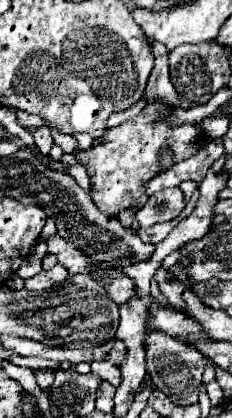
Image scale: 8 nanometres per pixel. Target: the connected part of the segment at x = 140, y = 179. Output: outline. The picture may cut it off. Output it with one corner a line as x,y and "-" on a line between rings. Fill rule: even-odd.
148,104
138,116
122,122
116,128
106,128
106,134
94,140
88,150
80,150
76,146
74,156
90,176
90,196
94,198
94,204
98,206
98,210
102,210
102,214
118,216
122,210
146,204
146,182
164,172
158,166
158,158
164,148
174,154
172,164
178,164
198,154
198,150
206,146
208,136
194,124
172,126
166,120
162,120
168,118
174,110
174,106
166,104

